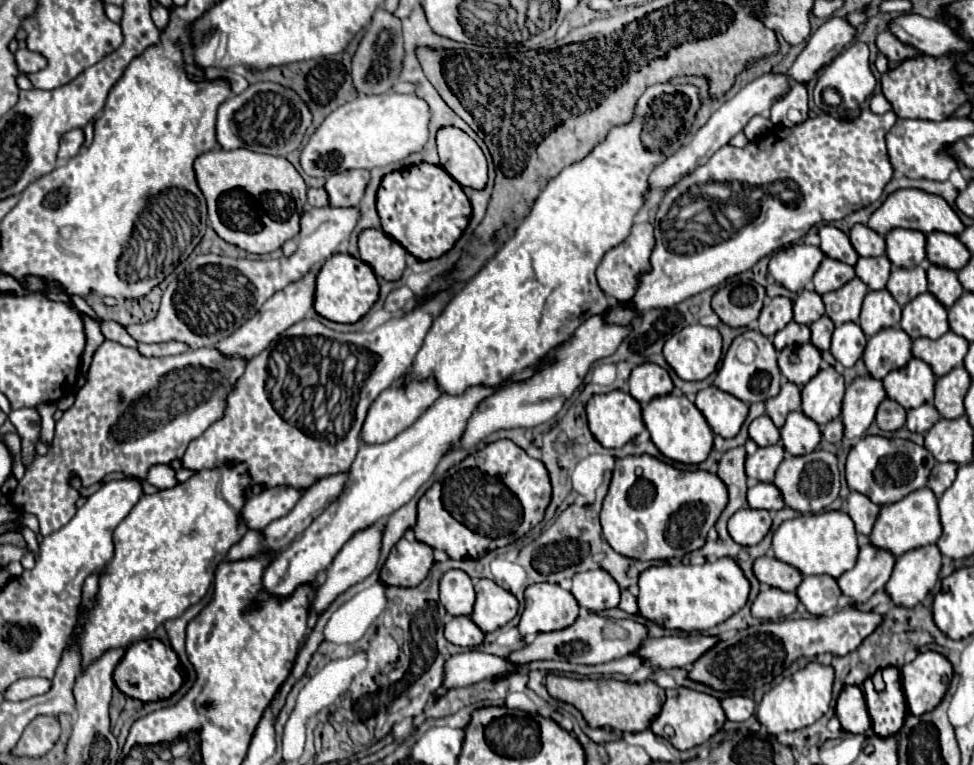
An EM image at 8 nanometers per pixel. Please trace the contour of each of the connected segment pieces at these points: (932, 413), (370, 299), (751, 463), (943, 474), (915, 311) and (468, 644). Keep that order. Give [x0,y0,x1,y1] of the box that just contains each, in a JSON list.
[[906,402,940,432],[314,254,378,324],[746,444,784,482],[928,462,958,498],[902,292,950,338],[446,616,484,648]]

